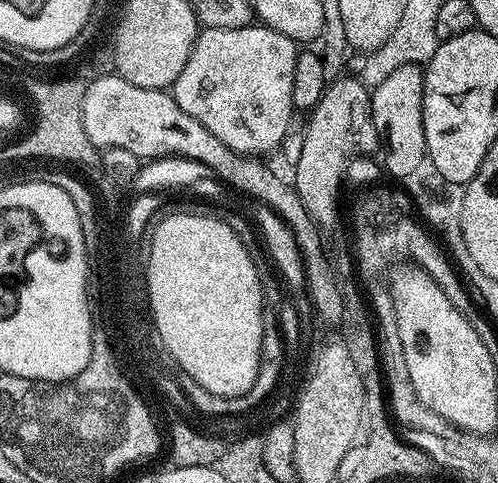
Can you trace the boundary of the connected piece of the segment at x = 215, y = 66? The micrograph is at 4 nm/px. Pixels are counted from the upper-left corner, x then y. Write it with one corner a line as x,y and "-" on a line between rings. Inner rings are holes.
248,26
241,29
202,27
197,33
197,41
193,43
193,49
187,58
187,66
183,66
183,74
179,74
179,78
171,86
171,95
175,98
175,102
179,102
179,106
183,106
183,110
187,110
187,114
191,114
191,118
195,118
195,122
203,122
203,126
207,126
207,130
211,130
211,134
215,134
219,142
231,146
231,150
258,158
268,157
268,152
275,151
284,142
285,136
290,135
291,132
291,128
285,124
285,44
289,44
291,40
264,26

